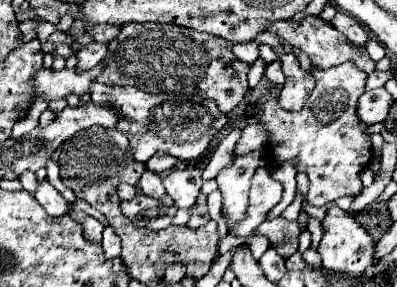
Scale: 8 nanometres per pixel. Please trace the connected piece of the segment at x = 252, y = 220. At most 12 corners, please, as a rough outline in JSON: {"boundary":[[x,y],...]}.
{"boundary":[[267,168],[253,176],[247,218],[233,236],[247,238],[279,204],[283,184]]}

